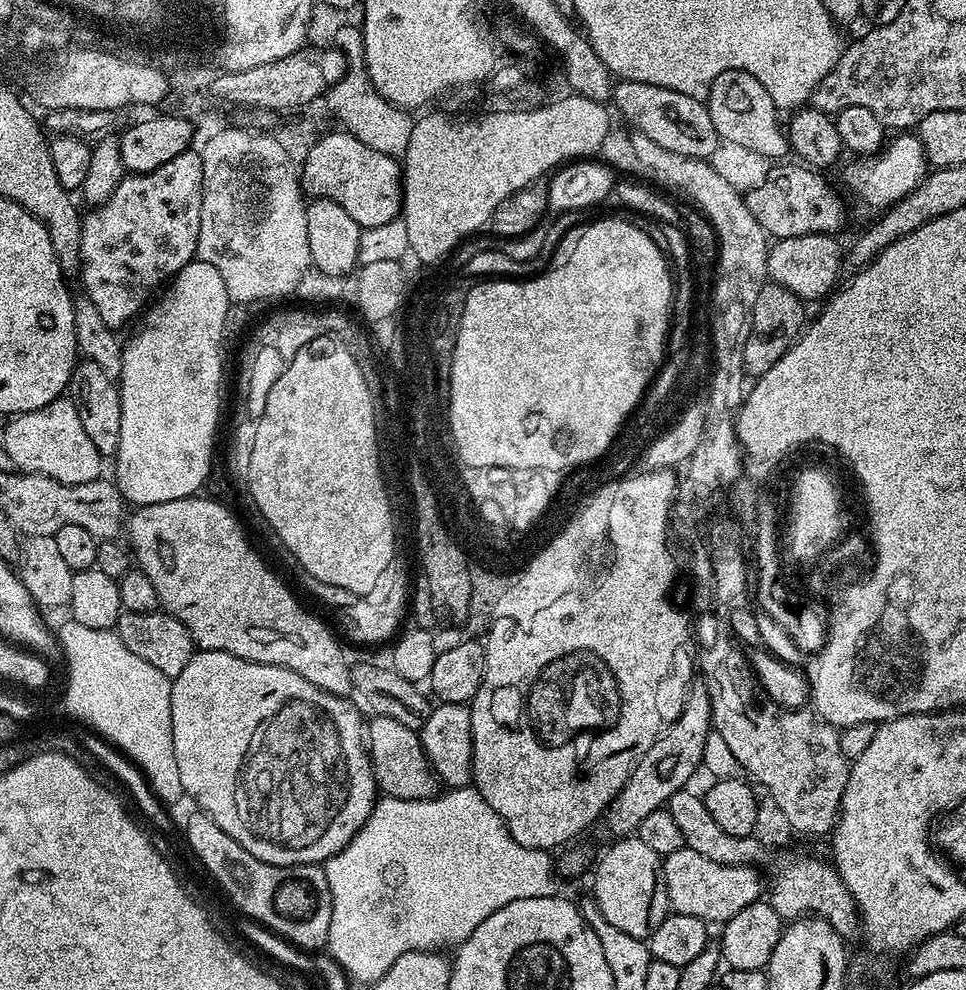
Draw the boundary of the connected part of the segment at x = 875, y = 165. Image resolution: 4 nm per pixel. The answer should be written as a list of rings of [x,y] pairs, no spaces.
[[[900,134],[897,140],[889,139],[884,147],[874,156],[853,159],[853,164],[848,164],[844,168],[844,184],[865,204],[868,208],[880,208],[887,210],[902,198],[909,194],[924,181],[924,177],[930,171],[930,165],[926,154],[922,150],[922,142],[914,134]]]

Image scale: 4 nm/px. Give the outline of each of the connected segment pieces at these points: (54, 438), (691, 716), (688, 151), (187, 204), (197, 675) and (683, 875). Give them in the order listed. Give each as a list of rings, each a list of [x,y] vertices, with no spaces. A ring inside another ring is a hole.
[[[61,398],[55,400],[38,410],[13,415],[9,420],[12,421],[4,428],[2,442],[6,446],[6,454],[10,454],[13,465],[19,471],[37,472],[67,484],[81,484],[82,482],[101,479],[101,454],[95,449],[94,443],[90,442],[90,437],[86,434],[85,427],[82,426],[78,407],[71,399]]]
[[[703,682],[693,683],[682,706],[682,714],[678,714],[676,721],[660,735],[658,742],[654,742],[654,746],[650,746],[650,750],[642,754],[626,786],[622,786],[620,793],[612,799],[612,805],[606,813],[606,821],[608,820],[608,828],[613,832],[613,837],[633,835],[642,818],[647,818],[649,814],[654,814],[654,810],[665,807],[671,796],[689,787],[692,775],[701,771],[706,738],[713,730],[708,686]]]
[[[620,80],[613,87],[611,103],[633,124],[633,129],[646,134],[650,142],[658,142],[662,150],[708,160],[715,154],[716,147],[721,147],[722,141],[714,130],[707,103],[690,98],[690,94],[678,94],[678,90],[666,90],[666,86]]]
[[[189,150],[178,154],[178,158],[170,158],[170,162],[158,166],[158,170],[142,172],[121,180],[108,200],[93,207],[89,216],[87,213],[86,230],[82,234],[80,247],[78,280],[79,283],[84,283],[83,295],[94,304],[108,328],[120,330],[127,320],[134,319],[136,315],[139,317],[153,299],[152,291],[171,281],[172,277],[180,273],[182,266],[197,259],[203,189],[204,171],[200,152]]]
[[[193,651],[190,662],[172,680],[170,694],[170,714],[172,715],[172,733],[174,734],[174,758],[178,758],[178,771],[182,777],[185,793],[196,803],[195,807],[205,812],[234,842],[241,844],[254,858],[262,862],[270,862],[278,867],[294,866],[295,864],[323,865],[334,854],[338,854],[360,833],[360,828],[370,818],[372,805],[378,799],[376,779],[372,777],[372,759],[368,756],[366,743],[366,724],[361,712],[351,699],[335,696],[314,682],[306,682],[302,674],[289,668],[273,664],[250,662],[246,658],[238,658],[229,652]]]
[[[685,847],[663,857],[663,862],[668,906],[672,912],[690,914],[690,918],[698,918],[712,926],[722,926],[727,920],[734,918],[738,910],[761,899],[762,884],[760,888],[760,876],[755,867],[747,864],[724,866],[718,862],[710,862],[710,858]]]

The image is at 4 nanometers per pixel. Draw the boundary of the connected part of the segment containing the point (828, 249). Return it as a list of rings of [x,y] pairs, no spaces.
[[[806,234],[798,238],[776,240],[768,249],[769,281],[778,286],[786,286],[786,290],[805,302],[823,301],[837,287],[836,279],[842,273],[842,248],[840,252],[840,244],[836,239],[832,234]]]

